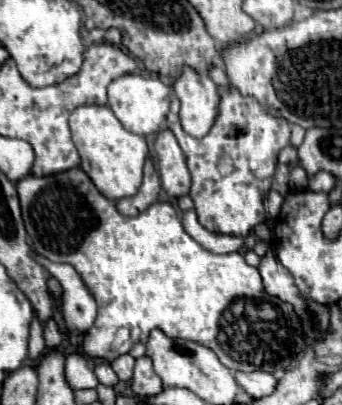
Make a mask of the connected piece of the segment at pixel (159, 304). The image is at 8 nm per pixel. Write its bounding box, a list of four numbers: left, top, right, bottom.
[18,168,304,370]

